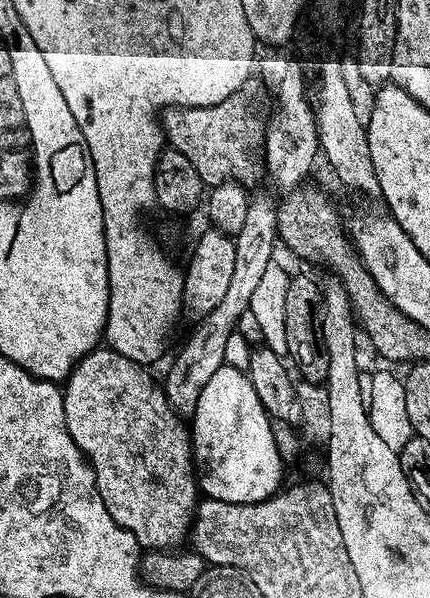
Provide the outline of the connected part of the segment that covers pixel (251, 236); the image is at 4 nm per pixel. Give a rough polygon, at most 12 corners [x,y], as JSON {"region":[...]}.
{"region":[[254,197],[234,235],[236,263],[220,304],[201,319],[163,387],[194,417],[229,340],[274,261],[275,200]]}

